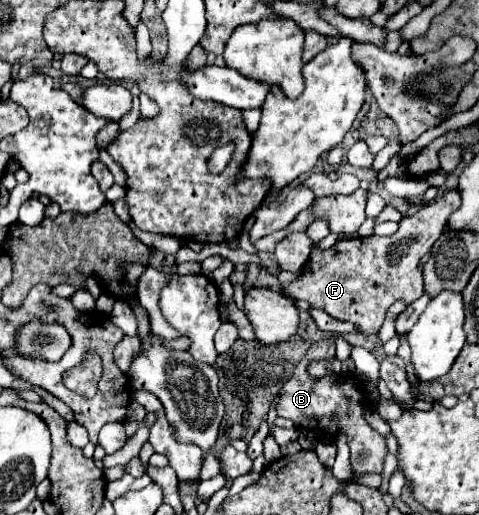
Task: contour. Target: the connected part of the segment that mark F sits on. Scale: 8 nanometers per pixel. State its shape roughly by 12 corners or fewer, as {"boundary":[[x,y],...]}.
{"boundary":[[449,190],[393,236],[313,248],[285,294],[377,334],[423,294],[419,260],[459,208]]}

